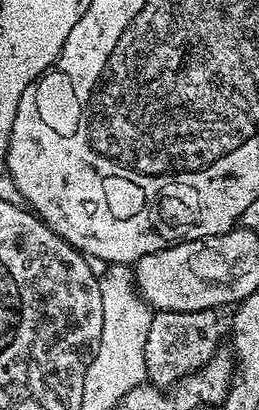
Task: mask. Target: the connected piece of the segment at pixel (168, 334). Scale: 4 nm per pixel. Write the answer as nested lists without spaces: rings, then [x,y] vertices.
[[[217,309],[193,312],[157,311],[146,334],[147,379],[157,388],[171,389],[182,378],[202,368],[217,352],[220,342],[220,320]]]

